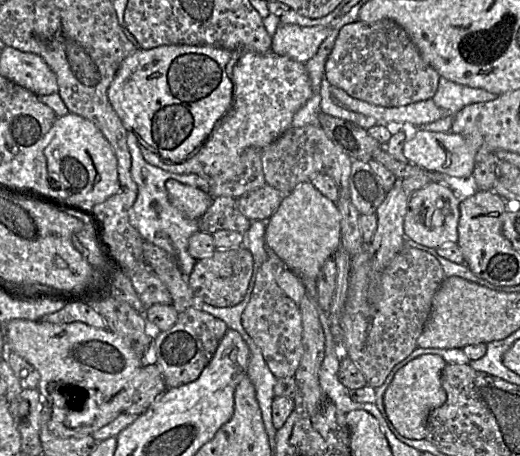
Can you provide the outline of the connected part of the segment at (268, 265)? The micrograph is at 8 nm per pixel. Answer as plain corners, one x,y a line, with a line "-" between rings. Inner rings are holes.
267,259
259,268
249,303
241,322
246,333
260,348
274,376
278,379
294,377
302,353
302,317
298,305
279,287
276,266

